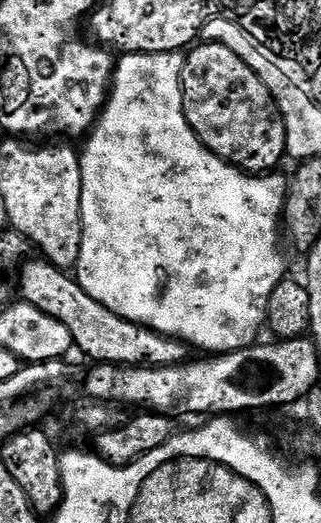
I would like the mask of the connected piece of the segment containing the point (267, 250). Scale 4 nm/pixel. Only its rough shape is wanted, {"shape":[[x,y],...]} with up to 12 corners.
{"shape":[[124,54],[81,147],[76,277],[211,355],[287,277],[287,179]]}

